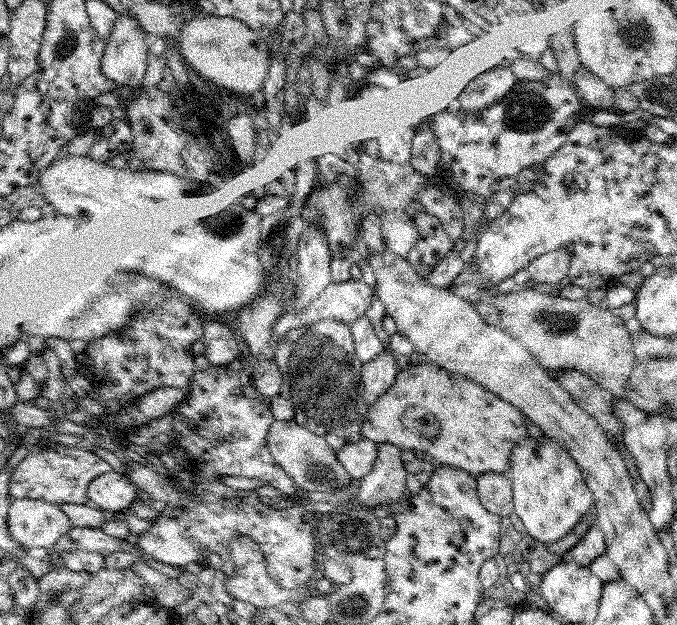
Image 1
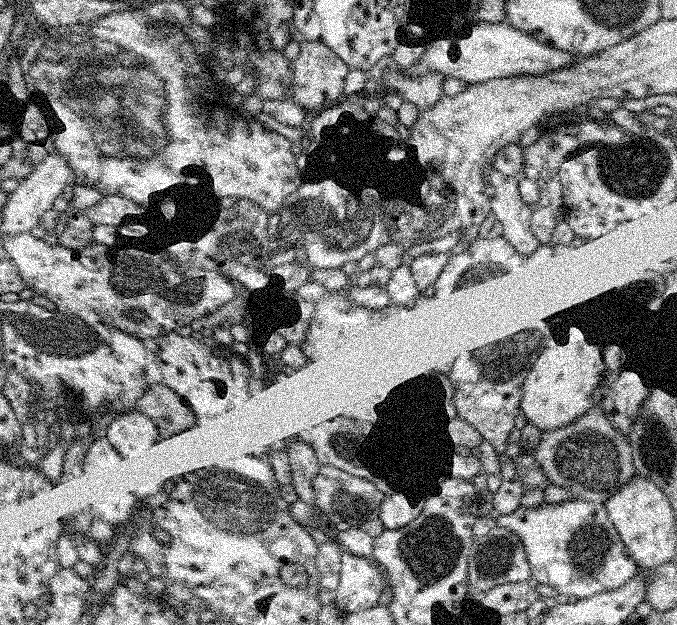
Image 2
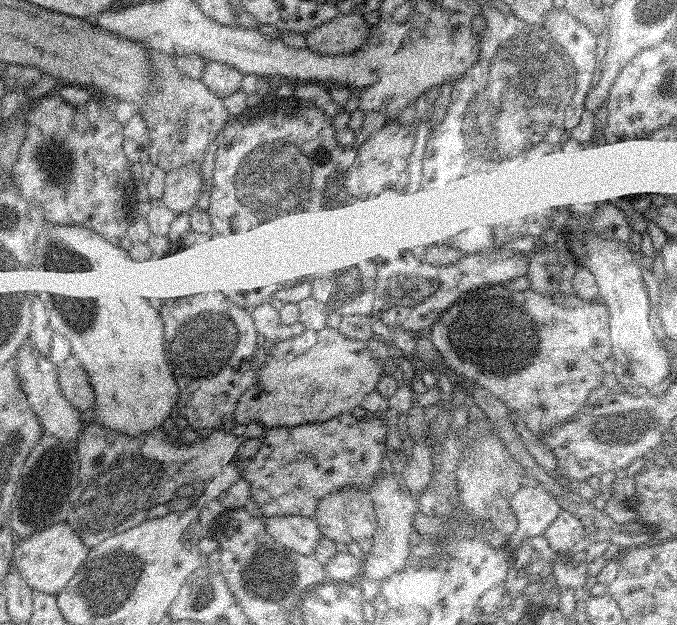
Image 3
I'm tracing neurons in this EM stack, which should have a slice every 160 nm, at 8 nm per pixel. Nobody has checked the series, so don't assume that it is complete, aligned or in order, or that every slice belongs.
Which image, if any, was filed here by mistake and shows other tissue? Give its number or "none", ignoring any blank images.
none

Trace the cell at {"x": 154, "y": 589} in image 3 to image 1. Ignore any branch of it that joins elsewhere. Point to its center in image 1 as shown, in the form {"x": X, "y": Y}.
{"x": 572, "y": 591}

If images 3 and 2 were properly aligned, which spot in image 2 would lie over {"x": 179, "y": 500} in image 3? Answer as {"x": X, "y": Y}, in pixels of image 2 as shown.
{"x": 523, "y": 489}

